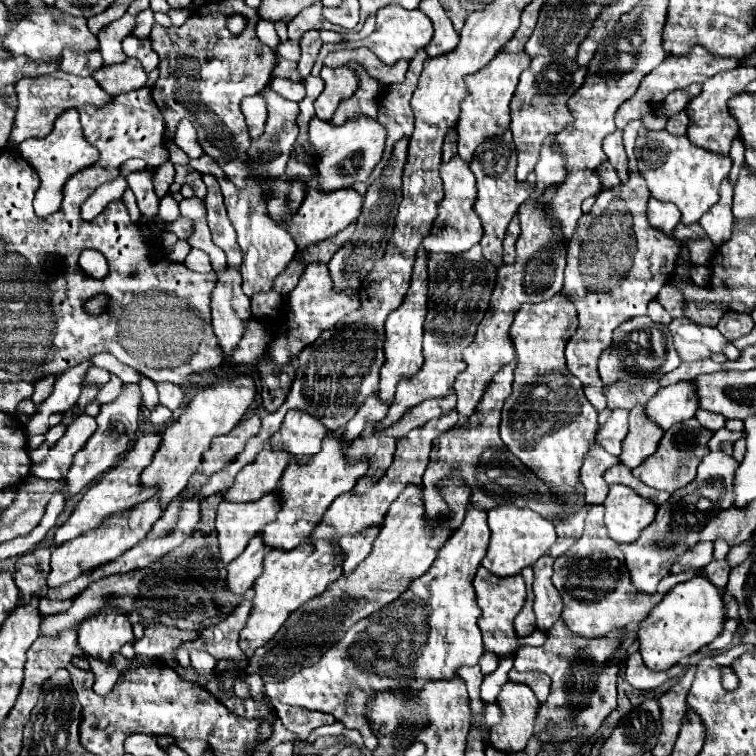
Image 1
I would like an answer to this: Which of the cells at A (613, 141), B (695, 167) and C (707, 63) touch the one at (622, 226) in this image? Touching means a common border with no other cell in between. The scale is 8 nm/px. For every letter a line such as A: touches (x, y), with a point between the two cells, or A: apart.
A: touches (623, 142)
B: touches (642, 175)
C: touches (638, 119)

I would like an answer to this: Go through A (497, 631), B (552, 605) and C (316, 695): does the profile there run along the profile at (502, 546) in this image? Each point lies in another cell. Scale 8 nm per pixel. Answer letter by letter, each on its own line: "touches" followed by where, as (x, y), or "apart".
A: touches (497, 575)
B: touches (540, 558)
C: touches (489, 538)

